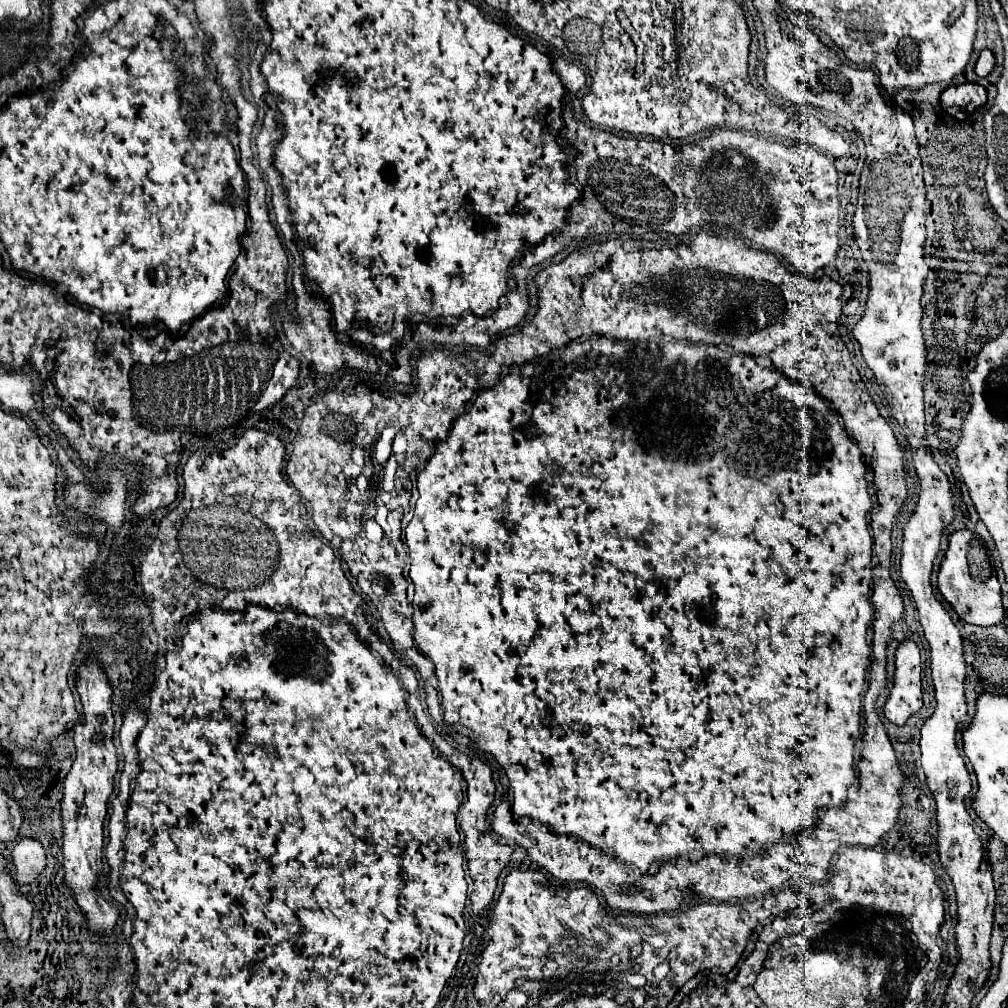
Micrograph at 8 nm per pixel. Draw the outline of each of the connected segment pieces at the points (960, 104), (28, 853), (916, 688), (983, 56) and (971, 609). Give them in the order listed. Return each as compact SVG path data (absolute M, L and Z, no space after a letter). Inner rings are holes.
M980 84L950 86L940 96L942 108L956 120L966 120L968 116L972 116L978 108L986 104L986 100L986 88Z
M22 838L12 850L16 882L30 884L46 866L46 854L36 838Z
M906 640L896 650L896 674L890 698L884 704L884 716L896 724L904 726L906 720L922 708L922 660L920 650L912 640Z
M982 50L982 52L980 52L980 58L978 58L978 62L976 62L976 74L982 76L982 78L986 78L986 76L994 70L994 66L996 66L994 54L992 54L990 50Z
M958 530L950 536L950 546L946 550L946 558L938 572L938 590L956 610L960 620L964 620L968 624L984 626L984 628L1006 626L1006 610L1002 606L1000 582L996 578L996 570L994 570L990 552L982 544L982 540L978 536L976 538L974 536L976 534L972 534L968 530ZM968 548L970 548L970 554L968 554Z

